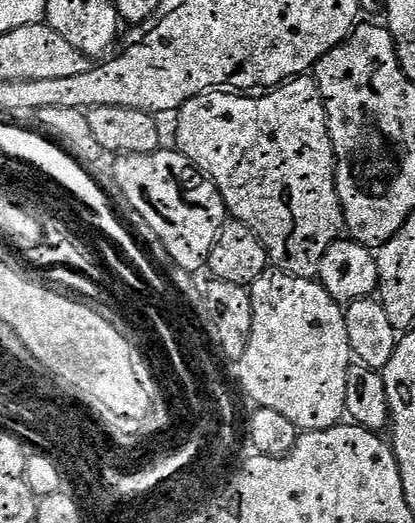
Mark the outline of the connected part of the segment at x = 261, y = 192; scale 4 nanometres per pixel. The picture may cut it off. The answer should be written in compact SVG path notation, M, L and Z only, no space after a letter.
M313 77L290 79L288 83L258 95L261 95L258 99L252 99L254 96L249 93L230 93L228 90L218 89L195 96L191 101L184 103L180 111L176 112L178 143L176 146L181 154L189 158L200 171L204 171L212 179L223 197L226 212L236 222L247 225L261 238L261 244L265 246L269 254L270 264L276 270L286 271L289 275L297 275L300 279L316 280L321 258L327 253L327 249L332 243L342 238L343 232L346 230L345 215L341 211L341 202L337 192L337 158L333 152L333 142L329 136L329 118L325 112L325 102L317 87L316 78Z

